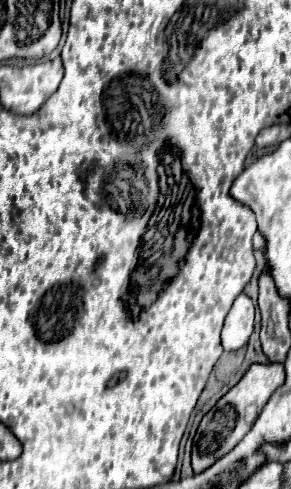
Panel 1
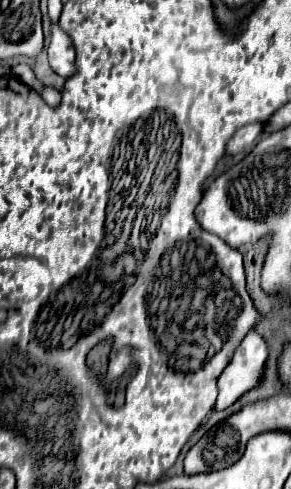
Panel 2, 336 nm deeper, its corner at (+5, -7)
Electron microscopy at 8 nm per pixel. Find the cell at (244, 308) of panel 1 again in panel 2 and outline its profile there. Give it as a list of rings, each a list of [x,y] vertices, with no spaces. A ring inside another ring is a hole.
[[[251,333],[241,341],[231,363],[225,367],[217,381],[219,387],[219,397],[215,405],[217,411],[231,407],[239,397],[243,397],[261,383],[267,357],[269,347],[259,333]]]

